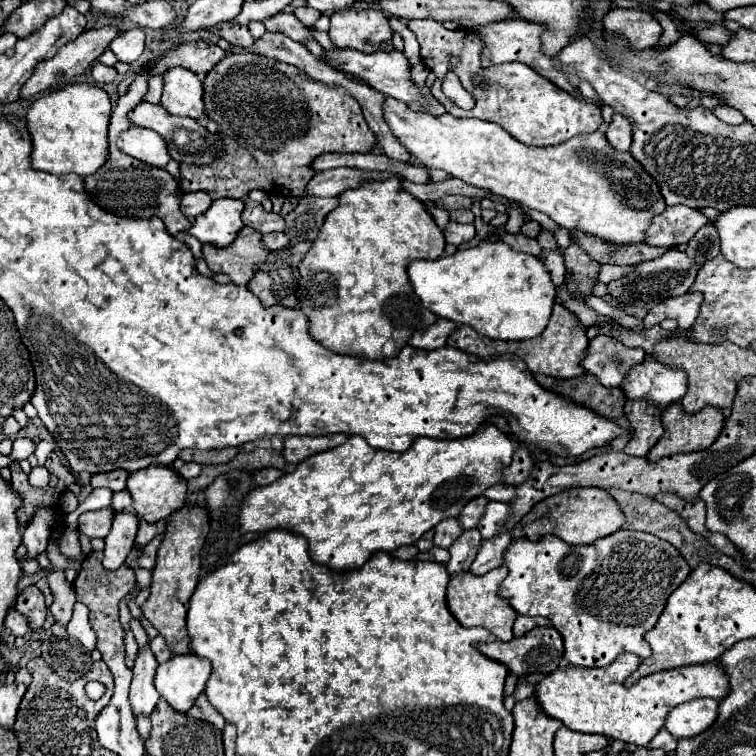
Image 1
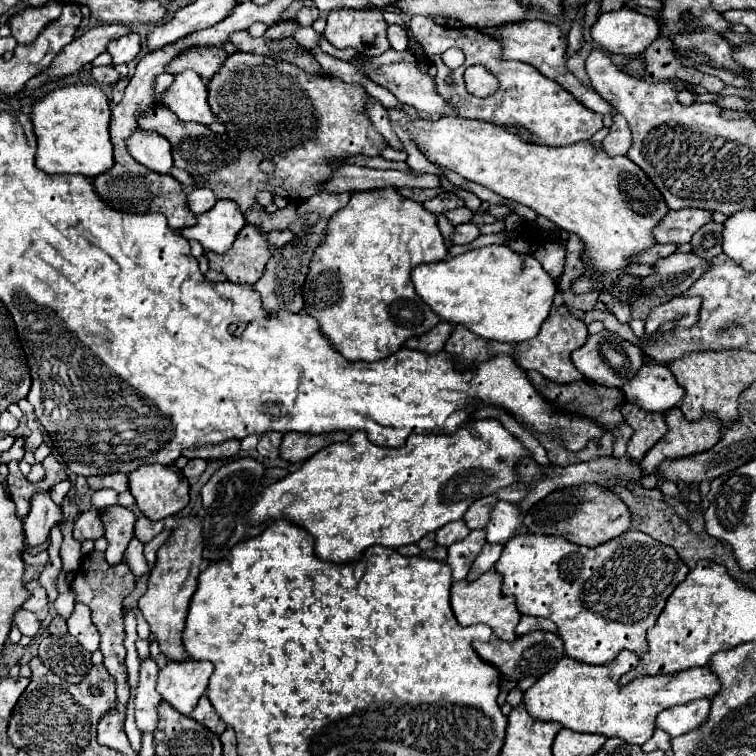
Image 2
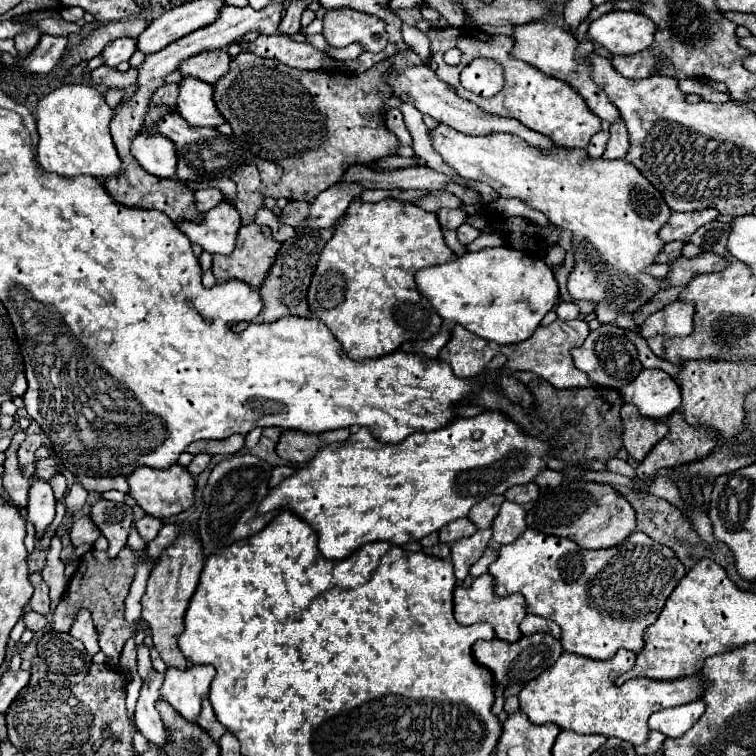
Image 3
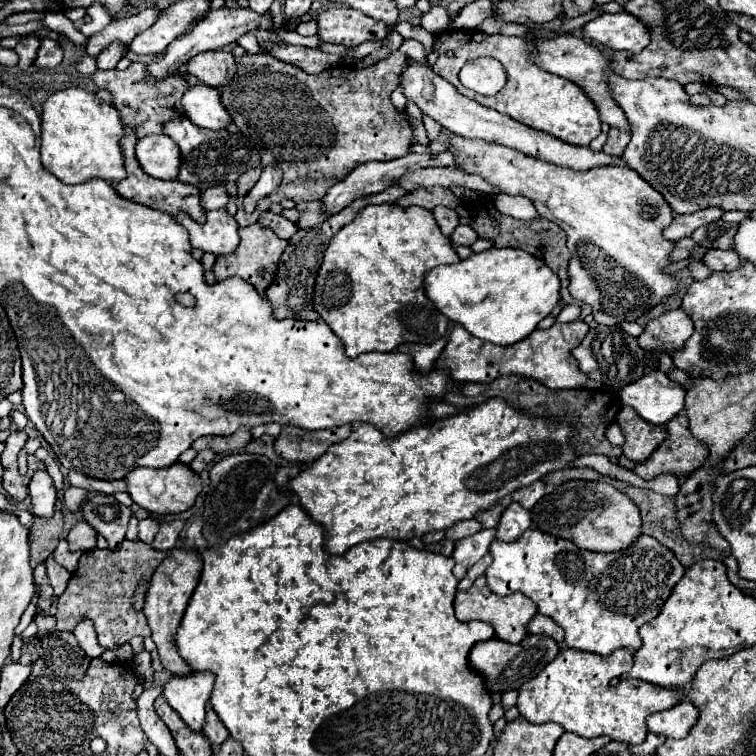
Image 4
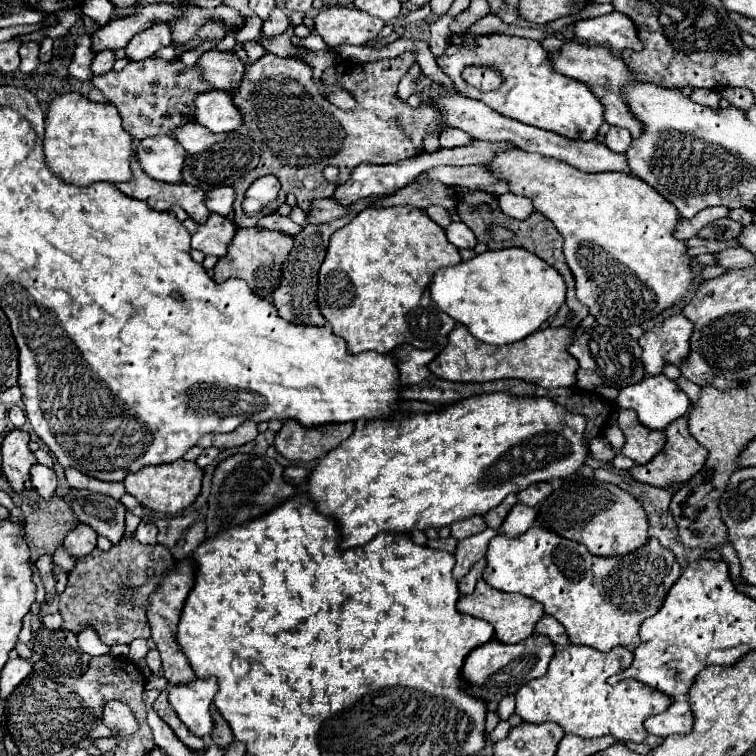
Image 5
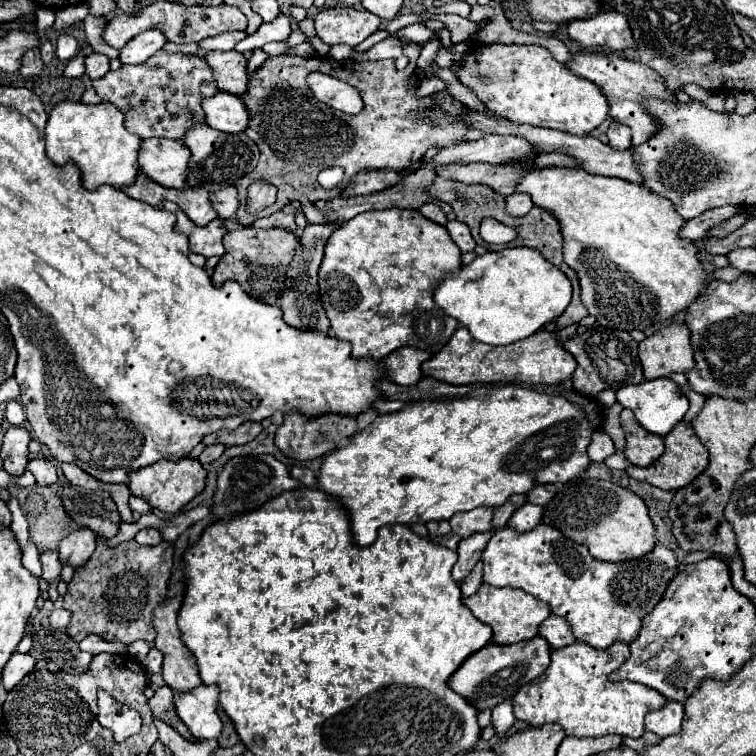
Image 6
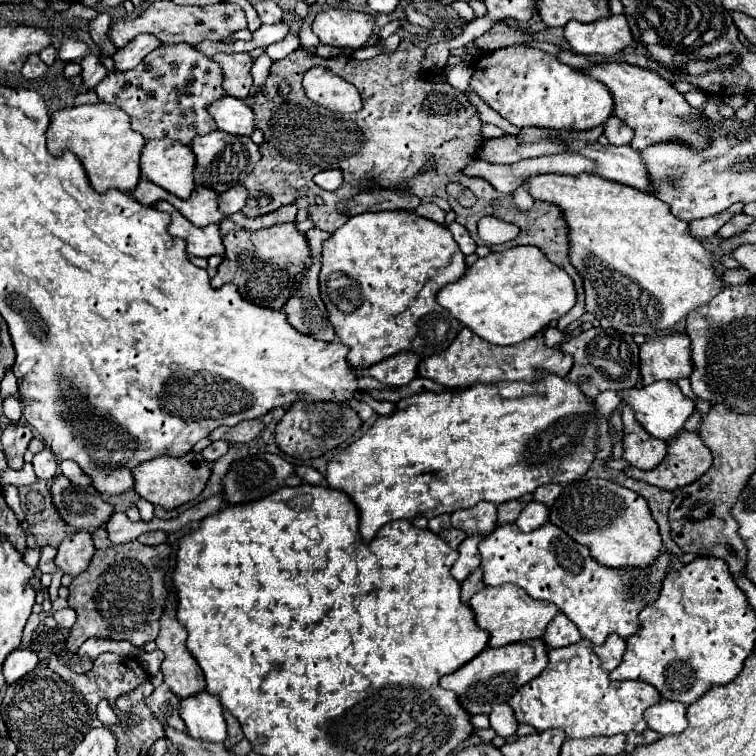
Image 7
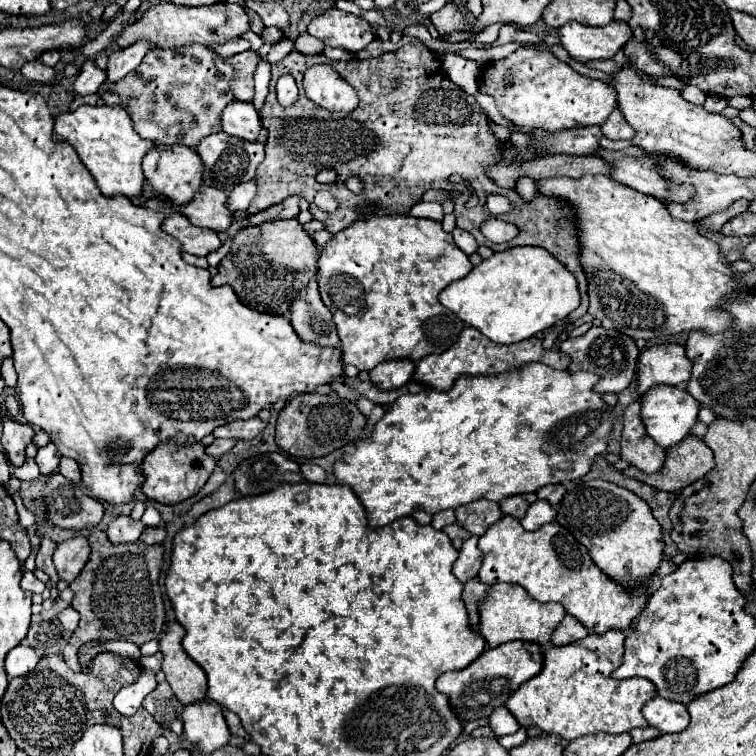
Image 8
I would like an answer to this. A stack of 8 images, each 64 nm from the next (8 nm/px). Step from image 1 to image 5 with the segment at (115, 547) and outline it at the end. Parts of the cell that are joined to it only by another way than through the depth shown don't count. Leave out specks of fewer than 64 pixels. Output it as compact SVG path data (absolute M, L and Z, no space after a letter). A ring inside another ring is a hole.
M86 494L72 502L82 524L88 524L96 534L106 536L112 544L118 544L126 528L126 508L122 502L104 494Z

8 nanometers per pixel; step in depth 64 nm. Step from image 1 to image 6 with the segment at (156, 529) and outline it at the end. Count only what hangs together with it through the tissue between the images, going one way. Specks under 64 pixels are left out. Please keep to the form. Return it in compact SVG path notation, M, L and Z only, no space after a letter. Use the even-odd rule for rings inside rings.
M144 528L144 530L140 530L140 532L136 534L134 540L136 540L138 544L144 544L144 546L156 546L156 544L162 542L162 536L160 536L160 532L158 532L156 528Z

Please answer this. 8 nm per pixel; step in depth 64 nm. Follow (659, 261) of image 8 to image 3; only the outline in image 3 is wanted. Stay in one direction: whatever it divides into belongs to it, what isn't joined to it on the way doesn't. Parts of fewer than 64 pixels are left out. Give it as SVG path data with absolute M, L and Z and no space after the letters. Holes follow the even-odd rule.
M438 124L428 134L432 148L462 178L486 182L502 198L518 198L574 234L576 266L568 278L568 292L576 300L596 302L602 324L612 324L618 314L634 314L660 290L660 282L642 270L654 264L654 256L664 246L658 230L672 210L632 164L590 158L586 148L540 152L512 134L468 136L448 124Z

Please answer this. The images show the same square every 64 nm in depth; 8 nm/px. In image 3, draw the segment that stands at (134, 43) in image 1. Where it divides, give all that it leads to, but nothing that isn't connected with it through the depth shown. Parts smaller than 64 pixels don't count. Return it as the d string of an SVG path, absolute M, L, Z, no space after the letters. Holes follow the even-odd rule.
M118 38L104 48L102 56L104 56L106 66L116 68L120 62L130 60L134 52L136 52L136 38Z

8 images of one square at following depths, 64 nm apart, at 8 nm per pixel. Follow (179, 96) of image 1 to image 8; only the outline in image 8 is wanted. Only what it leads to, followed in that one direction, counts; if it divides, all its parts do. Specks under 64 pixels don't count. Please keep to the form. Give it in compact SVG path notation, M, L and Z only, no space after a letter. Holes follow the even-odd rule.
M232 100L220 114L222 130L228 132L230 136L238 136L242 140L256 140L258 132L262 130L260 116L250 102L240 102Z

